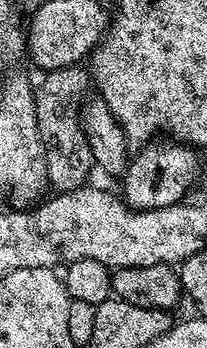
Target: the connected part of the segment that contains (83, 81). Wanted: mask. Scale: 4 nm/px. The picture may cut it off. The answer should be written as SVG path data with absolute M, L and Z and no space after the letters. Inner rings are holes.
M82 66L62 67L59 70L46 72L43 81L34 88L34 103L38 123L38 133L44 145L47 181L55 191L62 193L73 191L86 184L89 169L92 170L94 159L88 145L86 130L80 118L69 109L69 96L82 93L89 87L91 78L88 70Z

